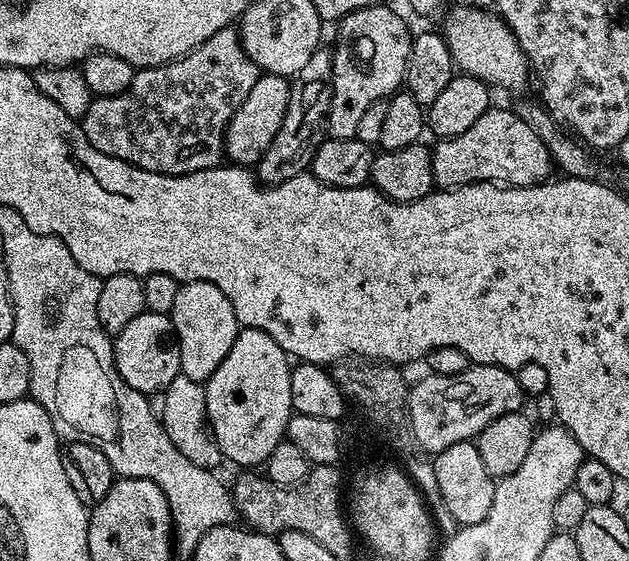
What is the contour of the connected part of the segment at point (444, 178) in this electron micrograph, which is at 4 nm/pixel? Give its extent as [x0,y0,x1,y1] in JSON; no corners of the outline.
[431,108,555,188]

